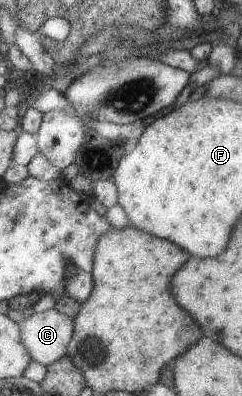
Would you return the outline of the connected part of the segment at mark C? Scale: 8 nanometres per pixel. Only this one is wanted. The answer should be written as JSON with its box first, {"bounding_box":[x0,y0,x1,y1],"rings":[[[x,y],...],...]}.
{"bounding_box":[21,308,75,367],"rings":[[[52,308],[32,314],[21,323],[21,332],[33,359],[48,367],[68,355],[75,334],[75,319]]]}

